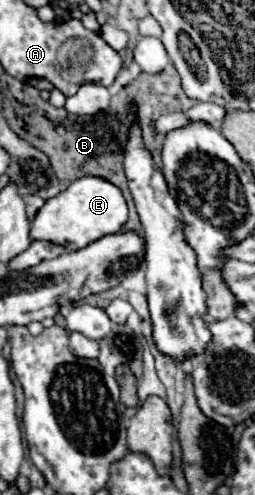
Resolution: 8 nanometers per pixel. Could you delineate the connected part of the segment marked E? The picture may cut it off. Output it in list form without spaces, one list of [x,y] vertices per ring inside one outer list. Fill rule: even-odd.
[[[81,176],[69,184],[67,190],[49,198],[31,222],[31,236],[35,240],[49,240],[67,250],[81,250],[103,236],[117,234],[127,222],[127,202],[119,186],[99,176]]]

